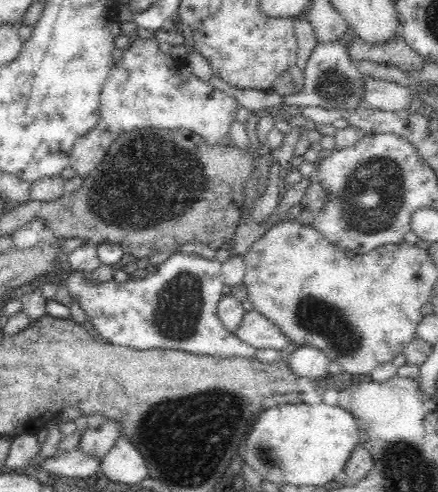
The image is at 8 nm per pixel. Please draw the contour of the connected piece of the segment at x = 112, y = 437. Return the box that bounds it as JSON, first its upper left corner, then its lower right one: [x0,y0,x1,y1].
[78,421,121,460]

